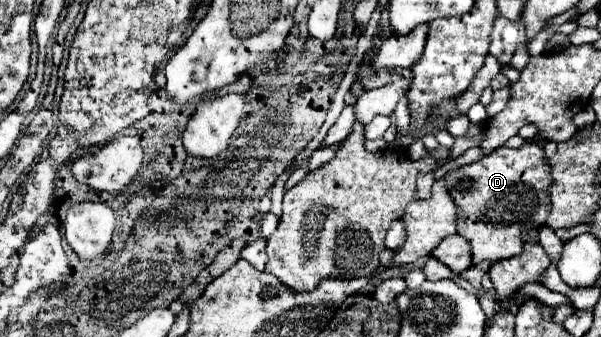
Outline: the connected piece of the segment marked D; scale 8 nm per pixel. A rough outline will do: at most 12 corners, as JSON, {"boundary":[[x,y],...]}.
{"boundary":[[540,146],[446,174],[474,264],[522,254],[550,214]]}

